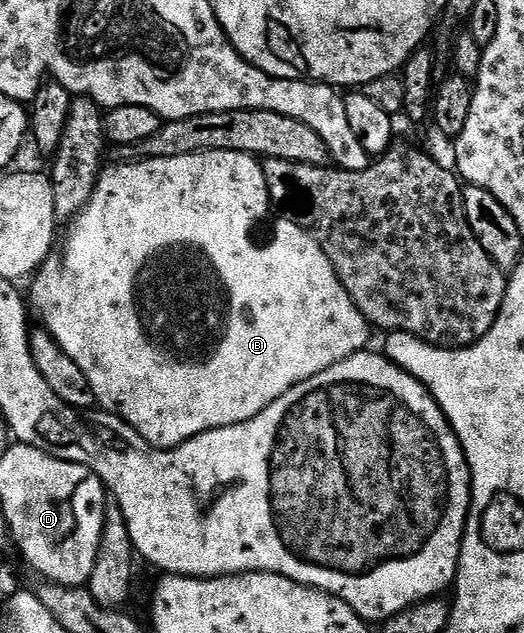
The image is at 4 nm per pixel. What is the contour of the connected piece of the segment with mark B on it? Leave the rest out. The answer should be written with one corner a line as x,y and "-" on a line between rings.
206,151
205,153
178,155
177,157
153,157
151,159
141,160
139,164
140,166
133,173
128,173
128,169
124,165
116,165
113,169
105,168
101,172
96,189
88,205
71,222
70,228
72,230
68,233
68,254
64,257
64,265
45,264
35,274
34,280
31,282
31,284
33,283
32,301
44,312
44,317
48,320
46,322
48,332
64,348
66,355
70,355
70,359
73,359
75,365
86,375
86,379
92,388
92,394
96,396
101,410
110,412
115,417
121,417
123,421
127,421
128,426
140,436
141,441
145,441
153,449
175,449
177,445
181,445
183,441
188,441
191,437
197,437
199,433
205,433
211,429
221,429
227,425
237,425
243,421
250,420
252,417
257,417
266,406
277,401
284,393
291,391
298,383
302,383
306,379
310,379
314,375
326,371
326,367
330,367
342,359
351,357
353,353
361,352
367,346
364,344
367,343
368,332
370,332
368,320
358,311
358,307
350,299
348,292
342,287
342,283
338,279
338,275
335,274
330,259
326,259
322,247
318,247
315,239
300,224
292,219
284,221
281,225
273,227
272,238
265,245
259,245
256,242
256,228
267,219
268,200
270,200
267,179
264,177
264,166
257,158
251,157
249,153
239,153
238,151

